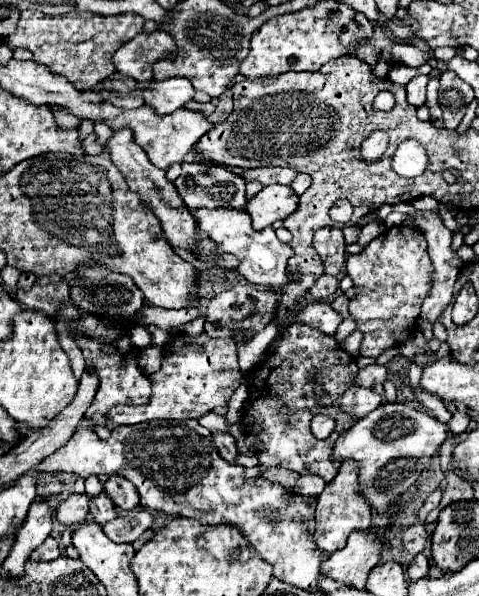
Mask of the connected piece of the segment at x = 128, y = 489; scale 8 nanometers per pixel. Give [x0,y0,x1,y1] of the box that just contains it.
[104,473,138,509]

